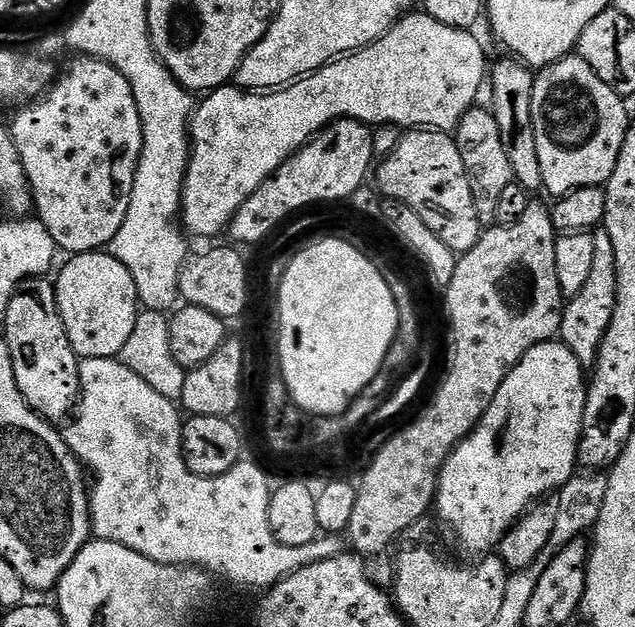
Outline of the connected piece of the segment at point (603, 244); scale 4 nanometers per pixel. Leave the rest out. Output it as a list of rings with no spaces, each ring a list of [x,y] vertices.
[[[605,230],[593,233],[596,246],[592,271],[584,290],[580,294],[569,297],[562,309],[561,343],[576,354],[583,366],[593,366],[598,360],[598,351],[604,342],[604,334],[612,322],[612,310],[616,310],[616,250],[612,246],[612,238],[608,238]]]

